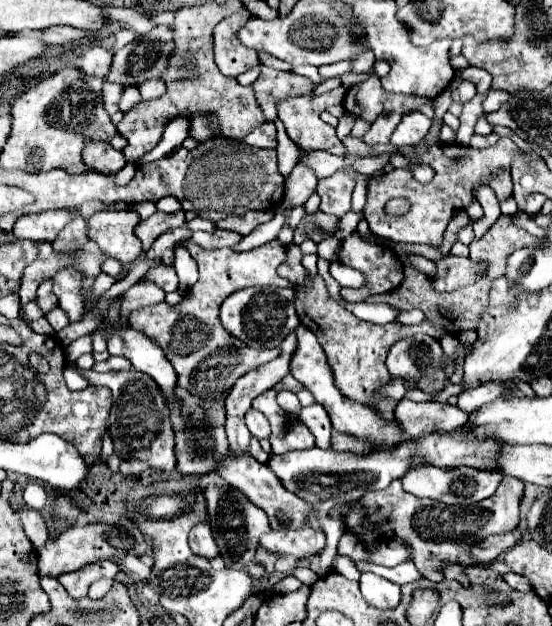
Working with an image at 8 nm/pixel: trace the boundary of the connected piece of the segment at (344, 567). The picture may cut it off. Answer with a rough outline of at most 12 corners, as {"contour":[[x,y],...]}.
{"contour":[[337,555],[335,571],[351,581],[359,581],[361,573],[349,557]]}

